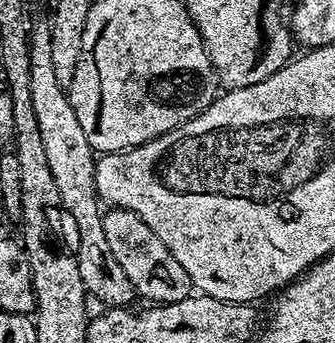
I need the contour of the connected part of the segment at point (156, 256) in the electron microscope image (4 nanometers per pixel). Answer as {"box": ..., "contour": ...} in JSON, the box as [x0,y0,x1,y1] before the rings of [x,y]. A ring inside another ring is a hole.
{"box":[102,208,189,305],"contour":[[[108,208],[102,214],[105,227],[105,239],[109,239],[109,247],[117,263],[121,263],[121,271],[129,275],[129,283],[133,283],[136,294],[140,298],[148,297],[148,302],[168,305],[174,301],[185,299],[189,295],[189,282],[185,275],[185,267],[173,259],[169,247],[149,231],[147,224],[133,211],[128,209]]]}

